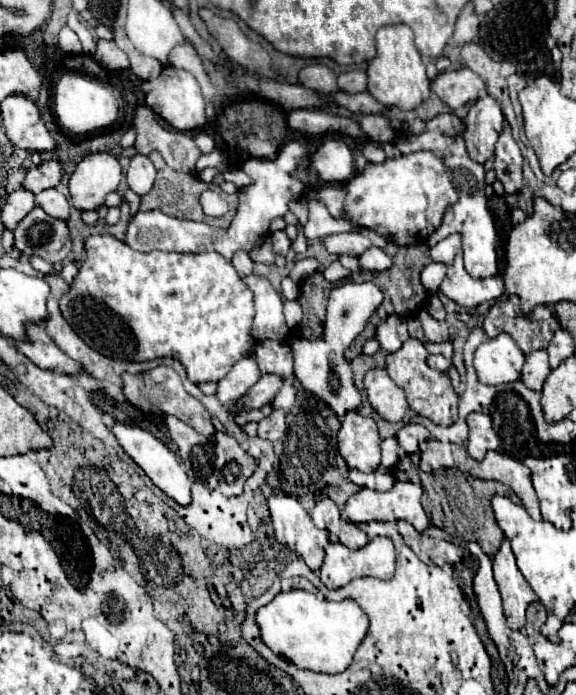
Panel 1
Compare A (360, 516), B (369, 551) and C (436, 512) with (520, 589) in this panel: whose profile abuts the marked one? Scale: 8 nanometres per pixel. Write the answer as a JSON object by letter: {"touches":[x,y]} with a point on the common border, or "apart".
{"A":"apart","B":"apart","C":{"touches":[499,548]}}

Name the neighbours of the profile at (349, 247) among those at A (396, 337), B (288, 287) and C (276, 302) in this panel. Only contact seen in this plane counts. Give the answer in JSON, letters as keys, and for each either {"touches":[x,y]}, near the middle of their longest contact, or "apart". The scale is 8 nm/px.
{"A":"apart","B":"apart","C":"apart"}

